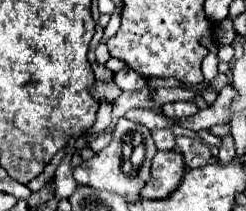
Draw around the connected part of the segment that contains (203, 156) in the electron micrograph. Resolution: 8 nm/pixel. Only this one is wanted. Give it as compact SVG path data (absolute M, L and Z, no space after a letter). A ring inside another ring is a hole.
M175 136L175 142L177 142L177 150L185 158L185 166L187 168L201 168L211 158L209 146L203 144L201 140L187 138L187 136Z

